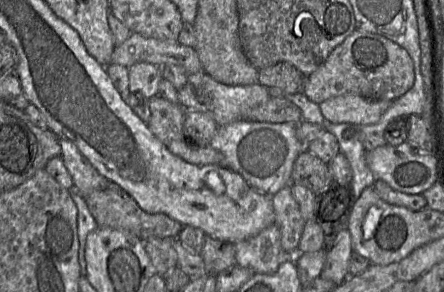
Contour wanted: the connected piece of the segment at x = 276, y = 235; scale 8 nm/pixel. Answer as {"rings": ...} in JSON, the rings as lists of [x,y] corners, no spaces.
{"rings":[[[272,225],[257,235],[235,244],[236,264],[251,269],[255,274],[272,275],[285,262],[295,262],[296,253],[285,251],[281,245],[281,233],[277,226]]]}

